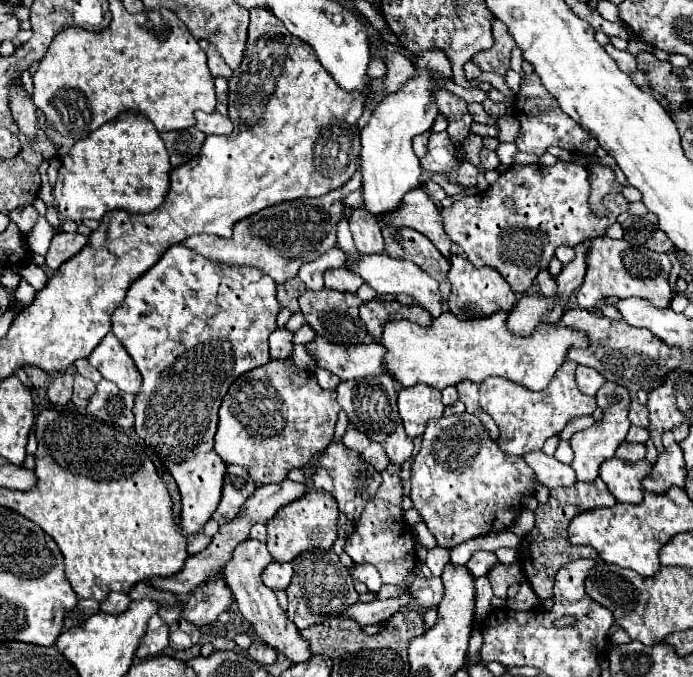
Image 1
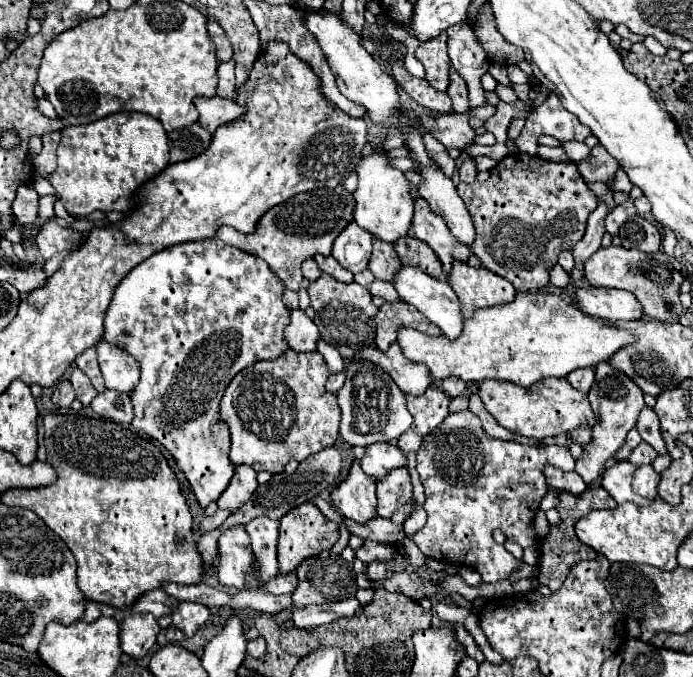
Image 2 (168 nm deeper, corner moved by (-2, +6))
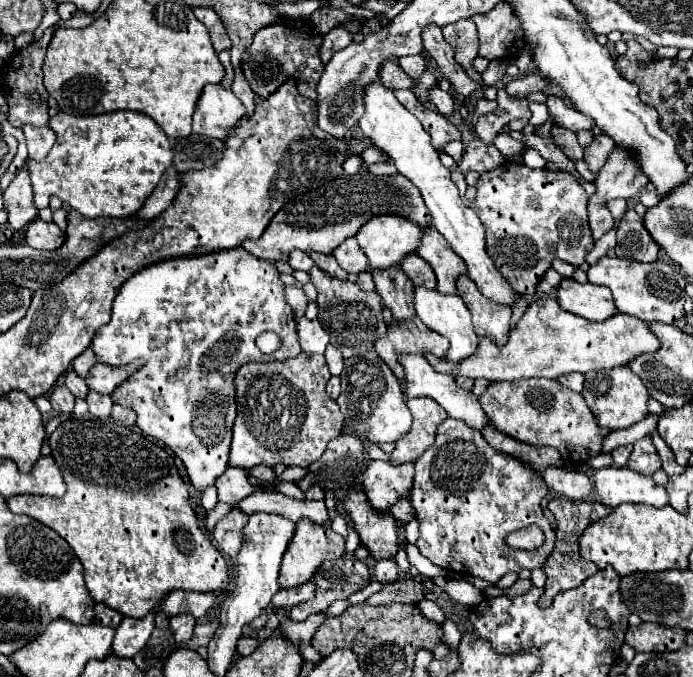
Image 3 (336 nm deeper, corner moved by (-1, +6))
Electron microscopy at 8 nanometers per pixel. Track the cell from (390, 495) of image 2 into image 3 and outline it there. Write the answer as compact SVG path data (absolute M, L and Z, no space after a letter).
M400 497L392 507L390 507L390 513L396 515L402 523L408 523L416 517L416 511L412 507L412 499L410 497Z

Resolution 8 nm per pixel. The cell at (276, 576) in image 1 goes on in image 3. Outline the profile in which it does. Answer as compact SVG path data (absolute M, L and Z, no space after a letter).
M308 581L308 583L302 583L302 585L296 585L296 587L290 587L290 589L280 589L274 599L272 599L272 605L274 607L282 607L282 609L288 609L288 607L294 607L298 603L304 603L308 599L314 597L314 585Z

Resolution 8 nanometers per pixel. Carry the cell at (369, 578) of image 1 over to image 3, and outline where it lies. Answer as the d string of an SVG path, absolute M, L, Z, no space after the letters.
M380 559L376 565L374 565L374 571L372 571L374 579L380 581L380 583L392 583L398 579L398 567L394 565L392 559Z

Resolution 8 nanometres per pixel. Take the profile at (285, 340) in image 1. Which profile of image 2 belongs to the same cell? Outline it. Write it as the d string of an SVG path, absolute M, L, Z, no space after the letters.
M295 309L291 311L291 323L285 329L285 339L293 351L317 351L321 335L313 319L309 319L305 311Z

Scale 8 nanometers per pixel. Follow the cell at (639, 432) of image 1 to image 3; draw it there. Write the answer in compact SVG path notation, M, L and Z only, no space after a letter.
M622 445L622 447L616 447L610 455L612 455L616 467L624 467L628 457L630 457L630 453L632 453L632 445Z

